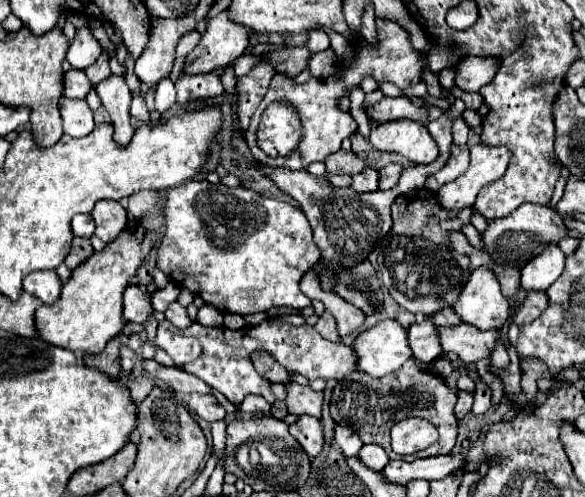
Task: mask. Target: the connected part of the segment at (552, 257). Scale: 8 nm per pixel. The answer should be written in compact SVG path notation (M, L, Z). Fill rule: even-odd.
M549 246L521 270L521 286L525 292L545 292L565 268L565 254L557 246Z

